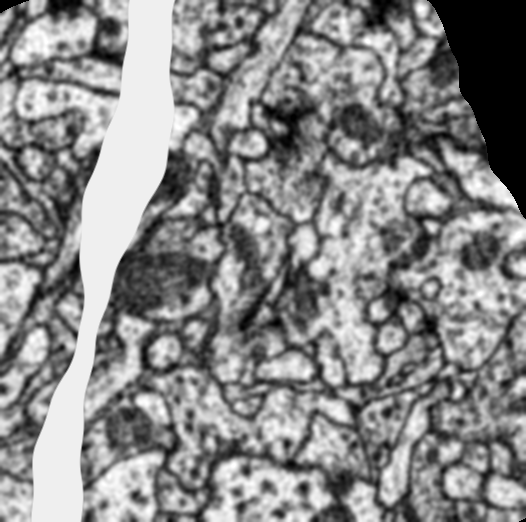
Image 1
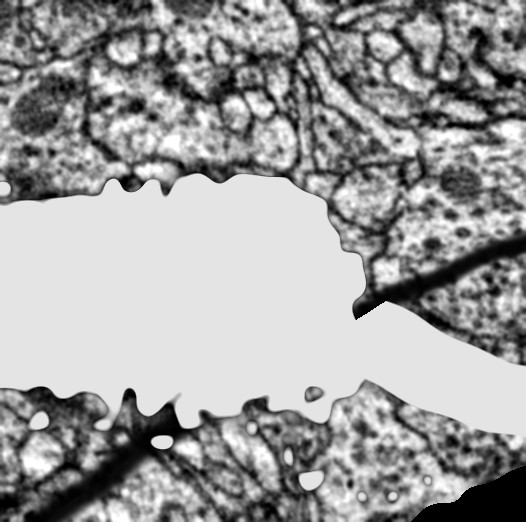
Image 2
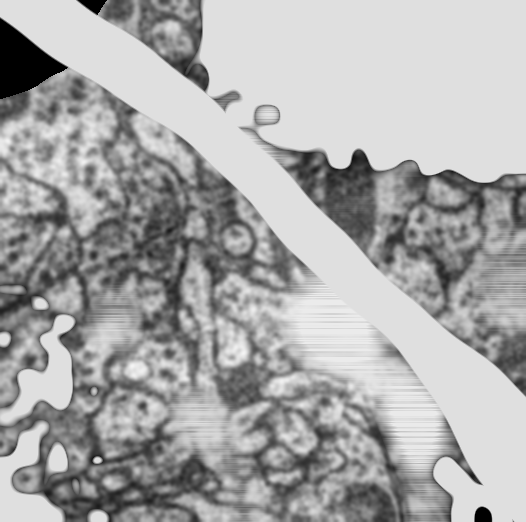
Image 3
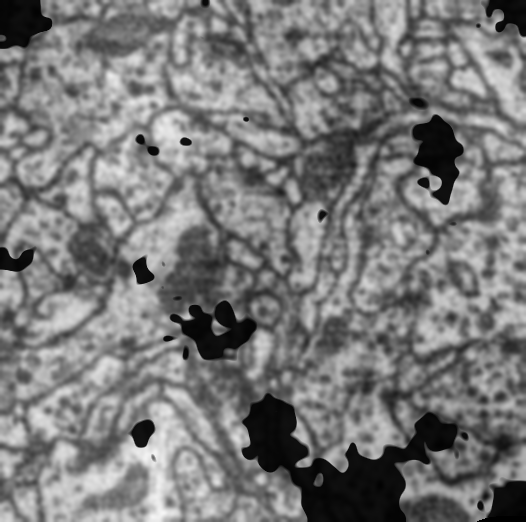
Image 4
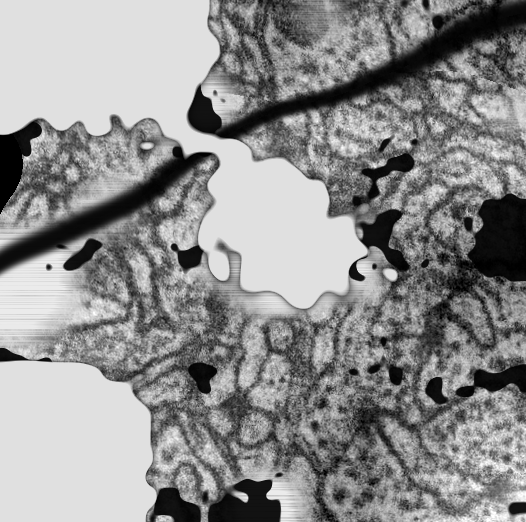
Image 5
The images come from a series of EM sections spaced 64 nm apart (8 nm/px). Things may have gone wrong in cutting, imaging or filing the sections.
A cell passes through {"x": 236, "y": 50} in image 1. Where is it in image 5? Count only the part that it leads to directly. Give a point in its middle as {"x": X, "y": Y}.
{"x": 39, "y": 212}

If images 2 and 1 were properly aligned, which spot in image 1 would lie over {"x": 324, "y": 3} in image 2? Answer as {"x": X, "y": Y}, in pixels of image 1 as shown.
{"x": 499, "y": 391}

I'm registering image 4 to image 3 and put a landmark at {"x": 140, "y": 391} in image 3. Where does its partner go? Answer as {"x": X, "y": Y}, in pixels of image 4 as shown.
{"x": 407, "y": 210}

